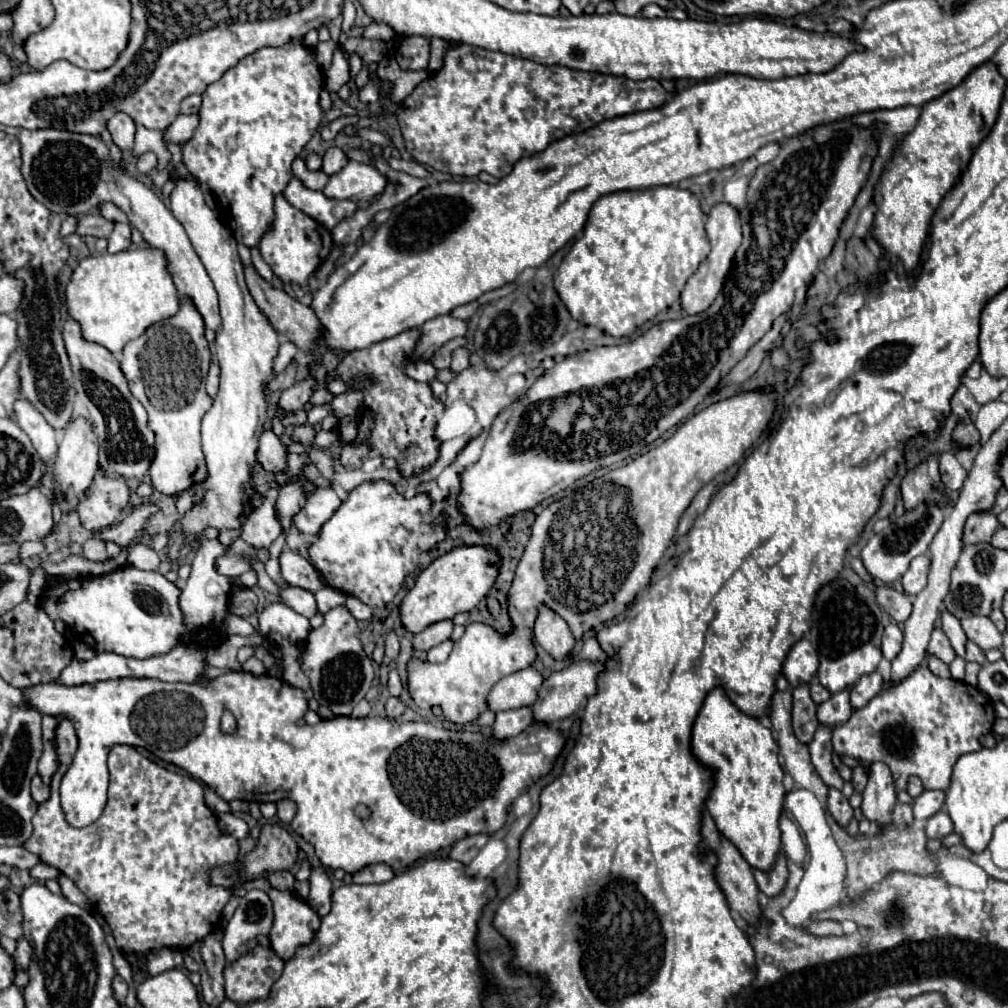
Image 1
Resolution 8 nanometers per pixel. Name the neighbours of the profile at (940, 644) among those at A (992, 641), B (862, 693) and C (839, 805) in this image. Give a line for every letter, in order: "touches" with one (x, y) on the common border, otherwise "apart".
A: apart
B: apart
C: apart

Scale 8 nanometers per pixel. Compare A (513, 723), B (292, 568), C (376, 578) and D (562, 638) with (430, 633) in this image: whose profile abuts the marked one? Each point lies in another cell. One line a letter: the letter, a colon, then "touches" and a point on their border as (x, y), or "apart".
A: apart
B: apart
C: apart
D: apart

